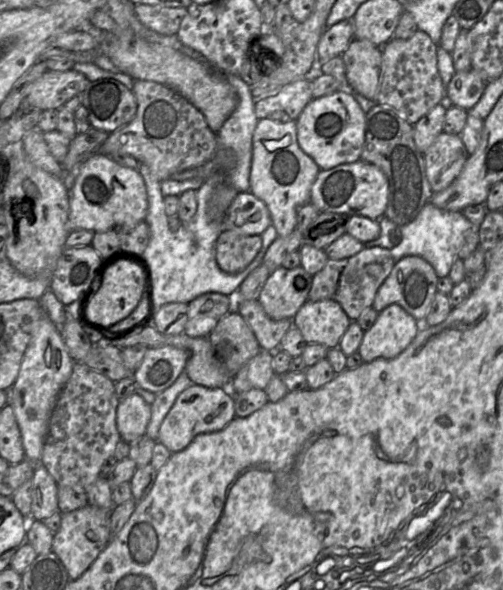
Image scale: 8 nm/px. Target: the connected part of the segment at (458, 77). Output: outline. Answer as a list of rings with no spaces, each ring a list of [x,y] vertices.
[[[473,68],[455,72],[446,87],[446,98],[450,105],[468,111],[479,101],[487,83]]]

